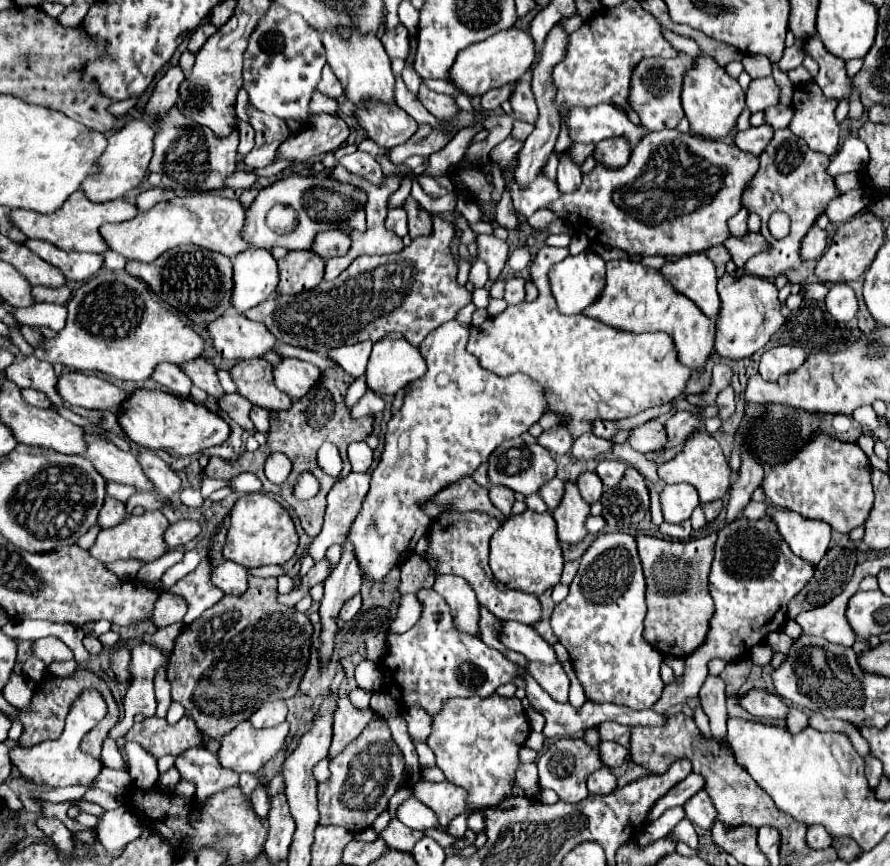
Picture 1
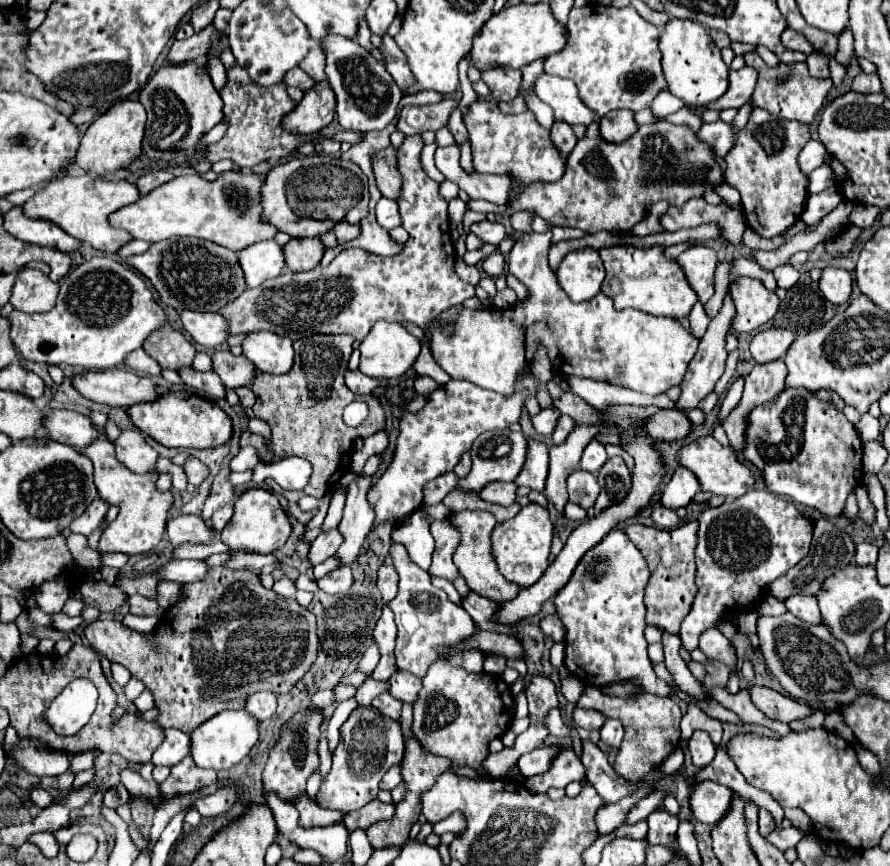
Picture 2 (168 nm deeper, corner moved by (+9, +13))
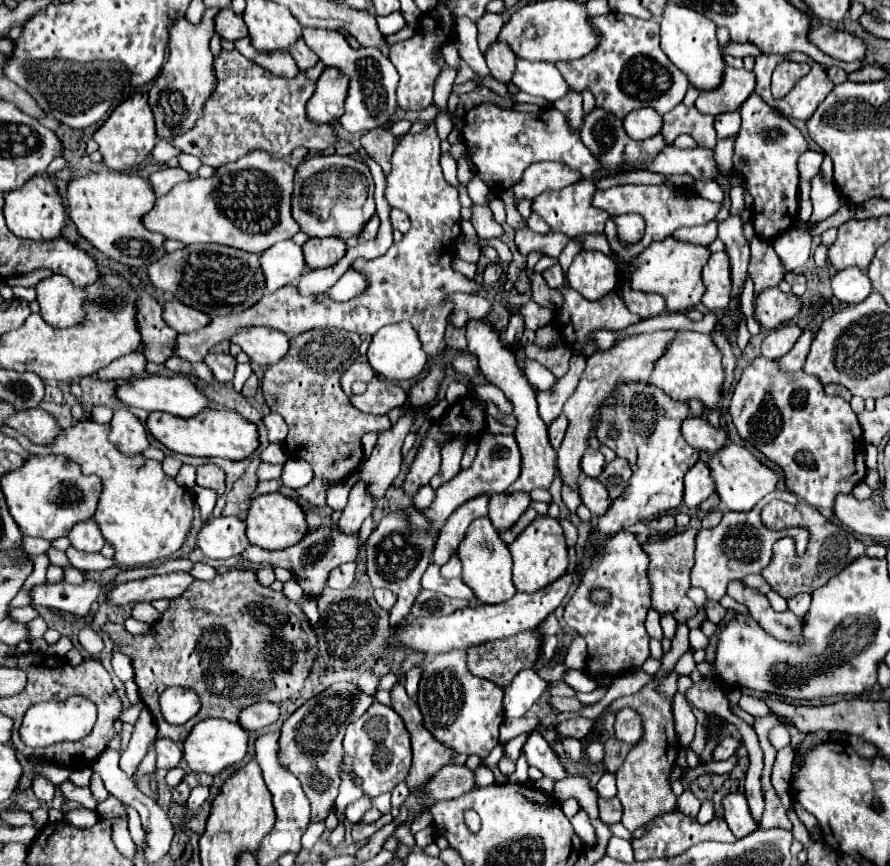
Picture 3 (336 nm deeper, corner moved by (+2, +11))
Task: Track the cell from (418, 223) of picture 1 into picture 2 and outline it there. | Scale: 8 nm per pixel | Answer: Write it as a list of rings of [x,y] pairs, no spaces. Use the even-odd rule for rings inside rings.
[[[388,147],[384,151],[374,153],[372,157],[372,167],[376,175],[376,185],[384,197],[398,199],[400,189],[402,189],[402,177],[396,169],[396,149]]]

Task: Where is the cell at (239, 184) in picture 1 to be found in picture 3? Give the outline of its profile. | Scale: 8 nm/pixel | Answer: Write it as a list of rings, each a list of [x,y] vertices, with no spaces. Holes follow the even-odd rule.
[[[183,153],[183,155],[179,155],[179,167],[185,169],[187,173],[197,173],[197,169],[201,167],[201,159]]]

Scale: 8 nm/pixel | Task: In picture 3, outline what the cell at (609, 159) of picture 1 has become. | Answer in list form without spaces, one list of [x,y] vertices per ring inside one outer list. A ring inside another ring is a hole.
[[[649,107],[637,109],[623,119],[623,127],[631,139],[649,139],[661,131],[661,115]]]

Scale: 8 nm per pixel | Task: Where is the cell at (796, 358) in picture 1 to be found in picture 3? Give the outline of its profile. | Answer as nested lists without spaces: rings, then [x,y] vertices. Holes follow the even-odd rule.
[[[781,325],[769,331],[769,335],[761,343],[761,355],[771,361],[783,357],[795,345],[799,335],[801,335],[801,329],[797,325]]]

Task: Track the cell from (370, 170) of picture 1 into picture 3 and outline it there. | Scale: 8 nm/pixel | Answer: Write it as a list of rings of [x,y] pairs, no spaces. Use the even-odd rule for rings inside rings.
[[[223,51],[215,61],[215,75],[217,91],[205,105],[205,119],[199,119],[193,131],[169,141],[183,153],[199,157],[203,165],[219,169],[245,157],[253,149],[267,151],[273,159],[285,159],[297,147],[325,151],[339,143],[331,125],[317,125],[305,119],[305,103],[313,95],[315,83],[307,81],[303,71],[297,79],[281,79],[269,75],[269,71],[239,51]]]

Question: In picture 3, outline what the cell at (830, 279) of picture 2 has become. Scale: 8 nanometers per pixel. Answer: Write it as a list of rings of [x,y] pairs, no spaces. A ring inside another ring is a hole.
[[[843,269],[831,279],[835,297],[841,303],[861,303],[871,293],[869,277],[861,269]]]

